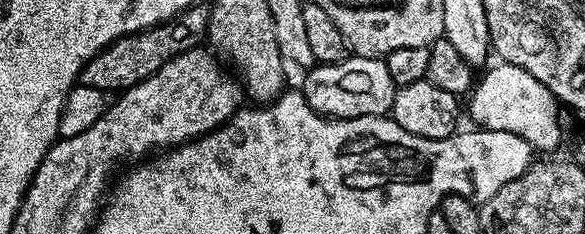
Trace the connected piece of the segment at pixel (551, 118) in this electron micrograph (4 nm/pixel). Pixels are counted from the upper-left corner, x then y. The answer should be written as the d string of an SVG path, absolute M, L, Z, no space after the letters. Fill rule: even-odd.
M503 61L495 65L497 67L489 66L489 71L481 79L479 76L478 82L473 86L467 100L468 107L466 103L467 118L469 115L476 122L473 124L477 128L486 131L514 133L525 139L537 152L554 150L564 135L560 128L561 108L558 100L548 92L546 85L526 73L526 69Z

